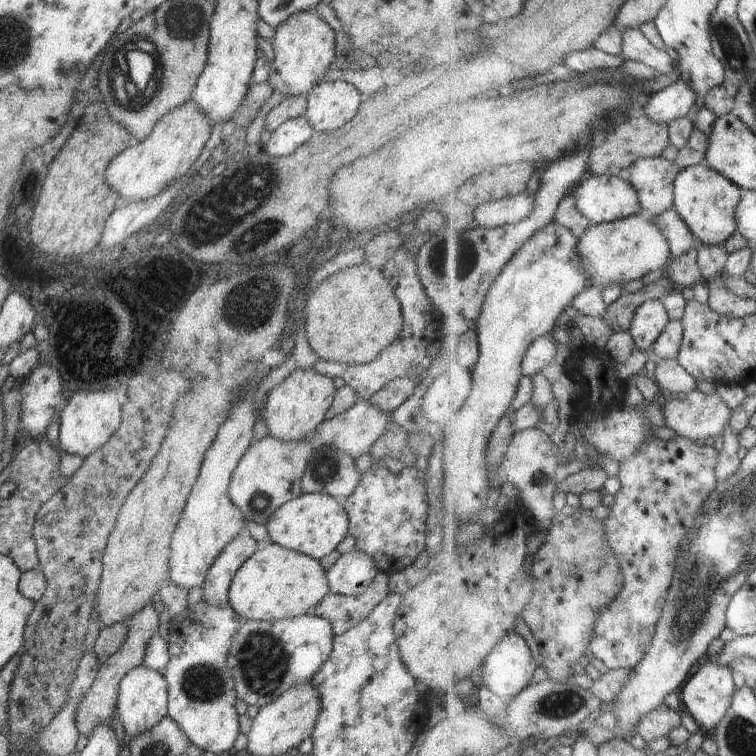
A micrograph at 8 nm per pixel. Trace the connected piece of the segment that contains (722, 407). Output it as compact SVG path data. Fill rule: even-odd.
M696 389L687 396L671 396L667 398L663 406L663 413L666 418L666 426L676 430L679 435L700 442L708 438L716 438L724 434L728 424L731 422L733 410L728 402L717 394L704 394Z

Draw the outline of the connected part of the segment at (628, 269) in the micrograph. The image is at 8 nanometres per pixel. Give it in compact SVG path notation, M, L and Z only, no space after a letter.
M646 212L632 217L596 225L590 228L584 238L580 238L580 256L588 268L588 276L592 278L592 286L601 286L603 289L612 284L621 287L634 280L648 276L650 272L664 270L674 257L671 242L654 217Z

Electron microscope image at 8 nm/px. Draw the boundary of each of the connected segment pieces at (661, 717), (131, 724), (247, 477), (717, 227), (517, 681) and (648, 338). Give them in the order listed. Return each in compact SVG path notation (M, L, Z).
M666 704L652 710L650 714L644 714L638 733L649 743L664 738L670 737L672 730L676 730L676 726L682 724L683 715L676 712L676 709L669 708Z
M145 665L130 670L120 682L119 698L115 708L115 714L118 715L118 718L124 727L126 741L148 733L154 726L156 726L156 724L159 724L167 716L167 703L167 683L164 681L162 675L154 670L151 670L150 668L147 668Z
M269 435L251 442L239 467L233 471L227 491L232 505L245 522L266 526L270 516L280 506L301 496L301 479L307 461L312 457L312 448L312 442L281 442Z
M708 160L684 169L676 182L675 192L675 206L701 244L725 246L739 232L737 211L744 201L746 191L711 167Z
M514 632L504 638L488 657L472 686L488 686L496 696L506 698L506 701L509 702L534 683L534 675L537 673L538 666L528 642L518 632Z
M657 296L653 300L646 301L637 310L632 323L631 331L637 346L655 357L655 344L663 336L671 319L662 297Z

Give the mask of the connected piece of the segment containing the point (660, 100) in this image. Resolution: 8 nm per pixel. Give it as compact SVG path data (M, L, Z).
M681 79L668 88L650 95L643 111L654 121L671 124L681 117L688 117L696 100L698 100L698 92L688 82Z

